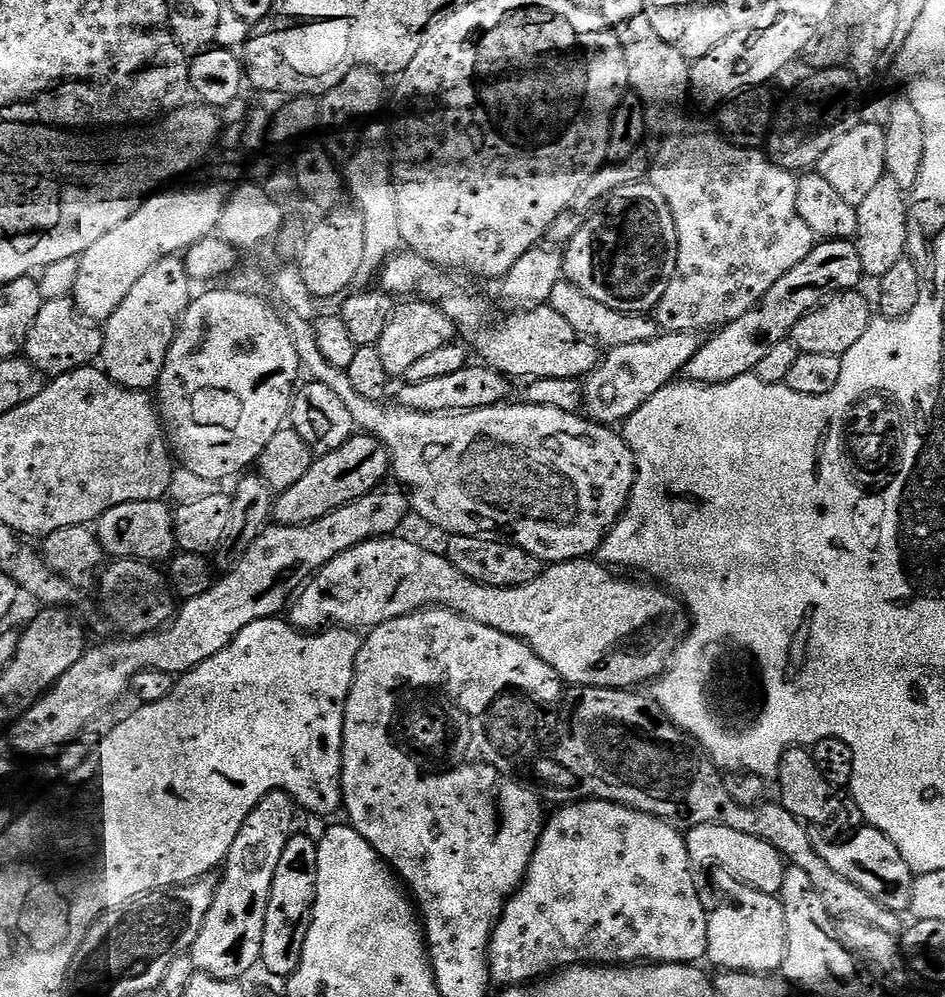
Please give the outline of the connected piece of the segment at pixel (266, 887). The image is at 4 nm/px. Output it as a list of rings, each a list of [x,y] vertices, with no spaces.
[[[271,792],[266,794],[266,798],[262,798],[262,802],[258,802],[258,806],[254,806],[254,810],[250,810],[246,822],[242,822],[242,830],[238,830],[238,838],[234,838],[234,846],[230,846],[227,861],[223,865],[224,877],[219,877],[214,902],[210,902],[210,910],[206,910],[202,930],[198,930],[198,938],[194,938],[194,946],[190,950],[192,964],[197,972],[205,972],[219,980],[243,981],[244,975],[260,964],[262,930],[266,926],[270,886],[274,886],[274,870],[282,858],[282,850],[286,850],[288,837],[293,835],[295,811],[297,812],[294,802],[285,792]]]

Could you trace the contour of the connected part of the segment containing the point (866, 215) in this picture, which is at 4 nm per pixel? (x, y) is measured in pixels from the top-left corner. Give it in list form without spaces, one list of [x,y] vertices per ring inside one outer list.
[[[885,174],[872,187],[870,194],[866,194],[866,198],[862,198],[862,202],[856,205],[856,213],[858,214],[858,230],[854,243],[858,246],[862,266],[869,277],[879,278],[886,274],[886,270],[890,270],[890,266],[894,266],[894,262],[905,259],[907,252],[904,251],[908,248],[908,220],[910,221],[909,193],[902,186],[898,186],[898,182],[894,182],[894,178]]]

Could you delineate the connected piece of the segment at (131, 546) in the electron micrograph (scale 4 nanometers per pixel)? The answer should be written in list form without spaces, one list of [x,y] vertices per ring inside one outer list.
[[[147,500],[146,502],[122,502],[110,510],[106,510],[95,521],[94,531],[105,553],[112,558],[135,558],[149,562],[164,562],[177,551],[176,531],[172,521],[173,509],[167,508],[164,500]]]

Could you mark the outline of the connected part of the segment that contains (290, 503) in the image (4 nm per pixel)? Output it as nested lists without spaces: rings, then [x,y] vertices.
[[[354,434],[338,450],[325,452],[313,459],[310,470],[306,470],[290,490],[279,493],[274,500],[274,520],[277,524],[309,524],[322,518],[335,508],[346,506],[351,500],[362,498],[389,475],[390,457],[387,448],[376,436]]]

